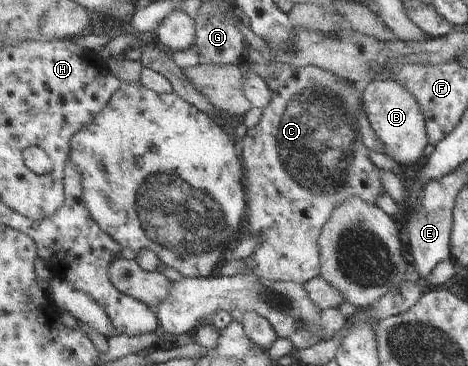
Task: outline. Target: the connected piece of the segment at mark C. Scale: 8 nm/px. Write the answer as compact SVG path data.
M255 48L249 50L248 62L253 72L267 82L273 98L271 104L262 109L258 125L246 131L240 144L249 189L250 236L259 236L257 250L242 261L258 277L304 285L321 276L321 234L333 212L349 202L349 198L361 198L376 205L377 198L387 194L381 169L369 158L369 148L365 146L358 124L361 108L364 108L364 92L355 89L355 82L324 67L298 67L269 61Z

